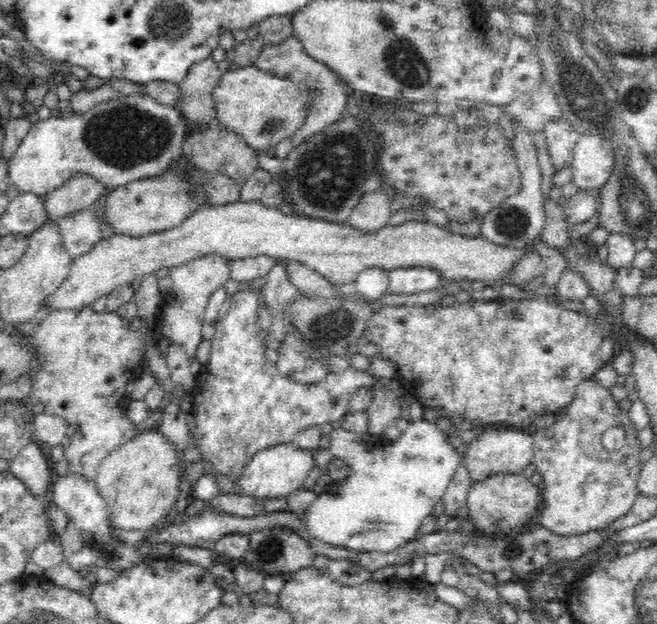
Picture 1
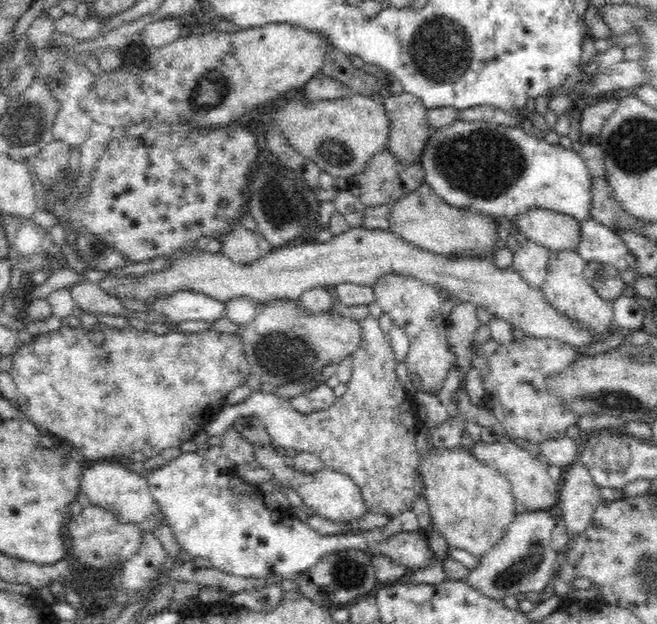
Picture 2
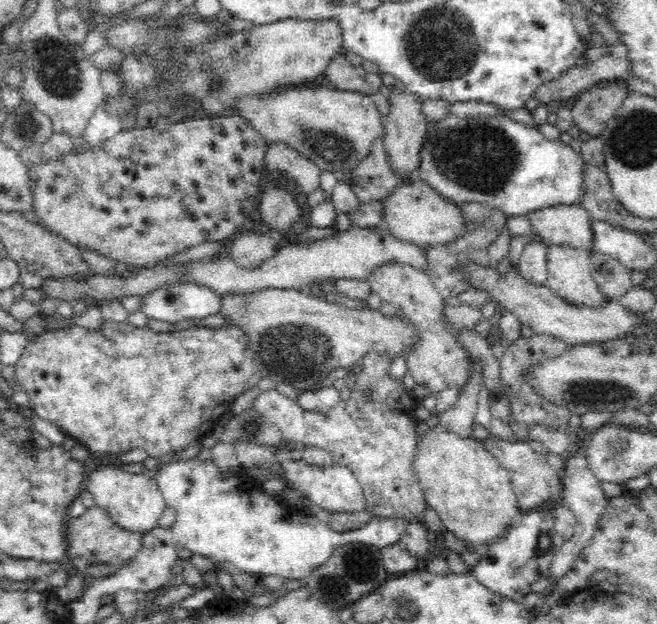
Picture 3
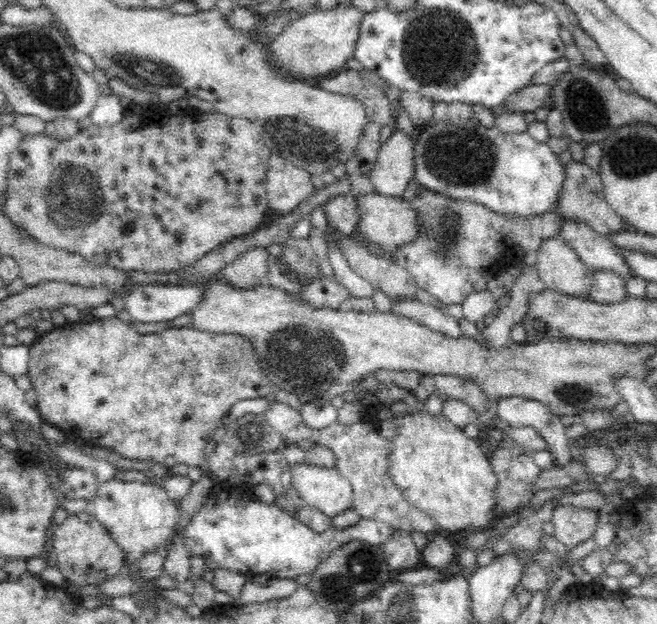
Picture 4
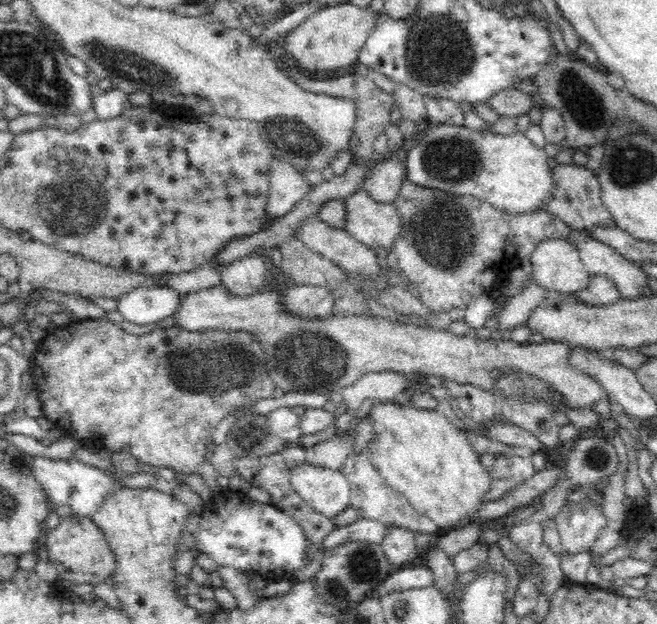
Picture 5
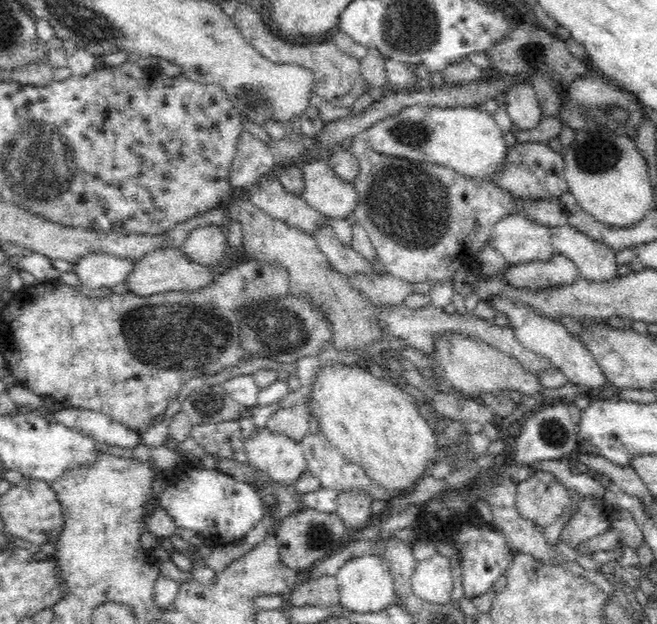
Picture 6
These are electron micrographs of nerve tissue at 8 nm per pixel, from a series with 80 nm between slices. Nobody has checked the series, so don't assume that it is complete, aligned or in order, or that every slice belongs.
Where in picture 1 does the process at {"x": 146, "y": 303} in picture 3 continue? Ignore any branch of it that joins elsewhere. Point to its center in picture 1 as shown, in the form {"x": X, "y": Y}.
{"x": 410, "y": 281}

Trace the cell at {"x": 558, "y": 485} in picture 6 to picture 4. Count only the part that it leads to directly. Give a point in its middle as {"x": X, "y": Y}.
{"x": 574, "y": 525}

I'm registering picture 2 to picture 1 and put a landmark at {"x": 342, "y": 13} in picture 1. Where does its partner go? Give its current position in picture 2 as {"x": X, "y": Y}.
{"x": 269, "y": 40}

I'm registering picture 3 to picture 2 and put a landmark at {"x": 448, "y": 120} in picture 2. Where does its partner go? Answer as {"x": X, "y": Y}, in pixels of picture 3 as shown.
{"x": 451, "y": 113}

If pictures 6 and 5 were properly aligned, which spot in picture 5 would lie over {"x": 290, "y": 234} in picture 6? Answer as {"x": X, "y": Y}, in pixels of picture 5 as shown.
{"x": 325, "y": 267}

